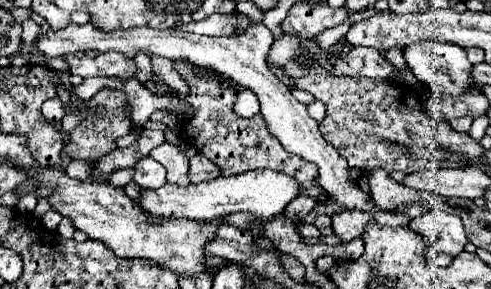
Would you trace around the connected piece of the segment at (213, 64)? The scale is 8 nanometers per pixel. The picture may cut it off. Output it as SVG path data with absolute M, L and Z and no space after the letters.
M70 22L66 28L62 30L48 30L46 34L38 34L34 48L46 56L66 56L66 54L78 54L78 52L120 52L126 58L134 58L136 54L154 54L154 56L164 56L170 60L190 60L196 66L202 68L212 68L218 74L234 80L240 88L250 88L262 106L262 116L270 128L270 132L280 140L280 144L308 160L314 162L318 166L318 174L320 174L320 186L328 192L328 196L344 206L346 210L360 210L366 214L372 214L372 210L376 208L372 196L368 192L364 192L358 182L354 182L350 178L350 168L346 164L346 160L338 154L338 150L334 146L330 146L324 136L320 134L318 122L310 118L308 110L304 104L300 104L290 88L286 84L282 84L274 72L268 68L266 64L266 56L268 50L274 42L272 32L266 28L266 24L258 22L252 24L244 34L240 36L200 36L200 34L190 34L190 32L180 32L180 30L154 30L154 28L130 28L130 30L112 30L112 32L102 32L100 28L96 28L94 24L74 24Z

